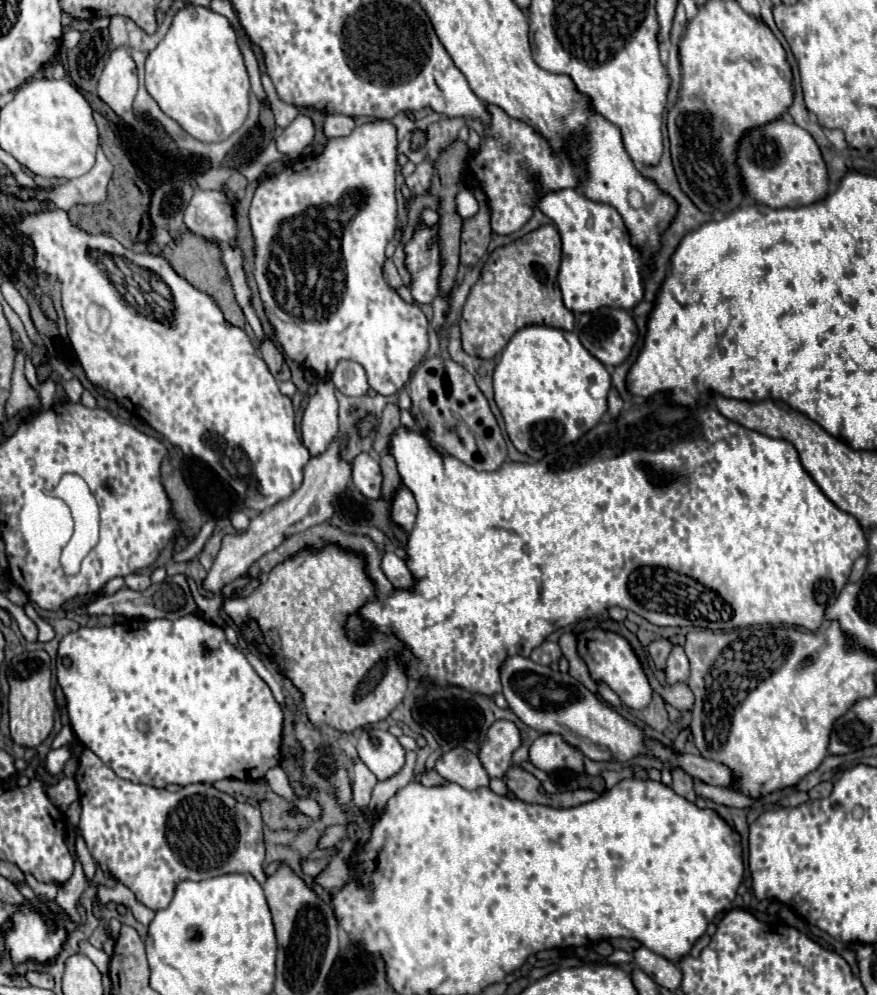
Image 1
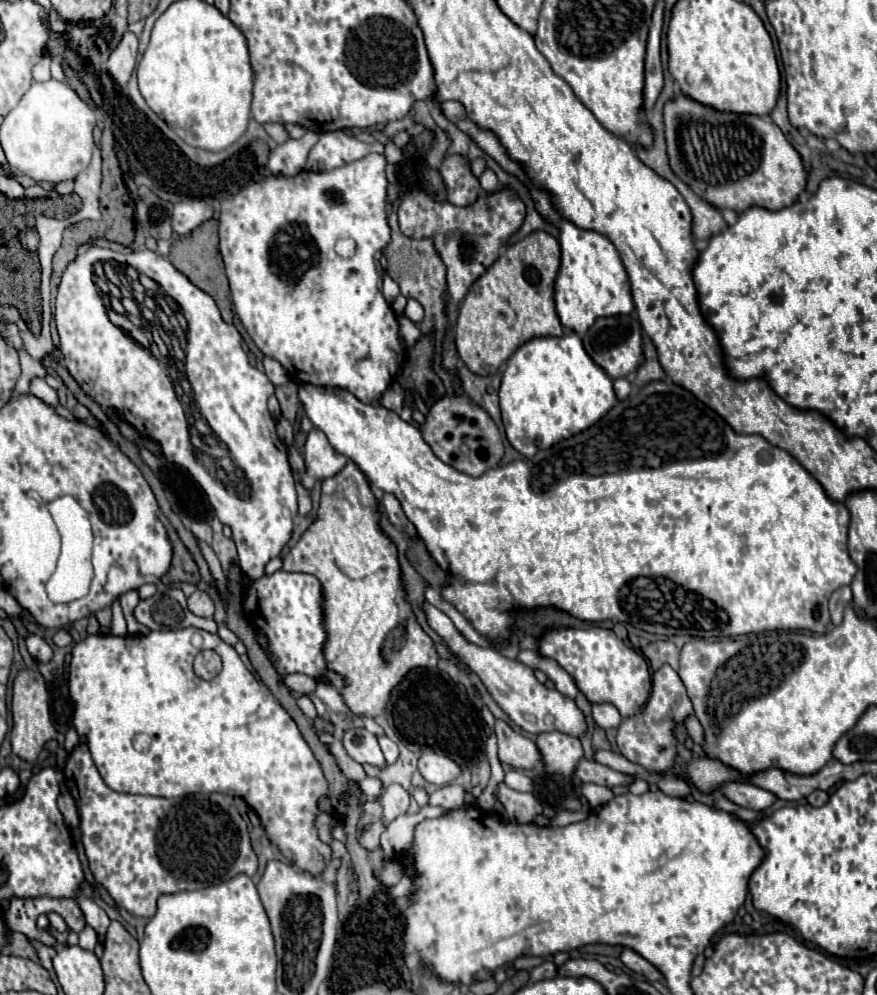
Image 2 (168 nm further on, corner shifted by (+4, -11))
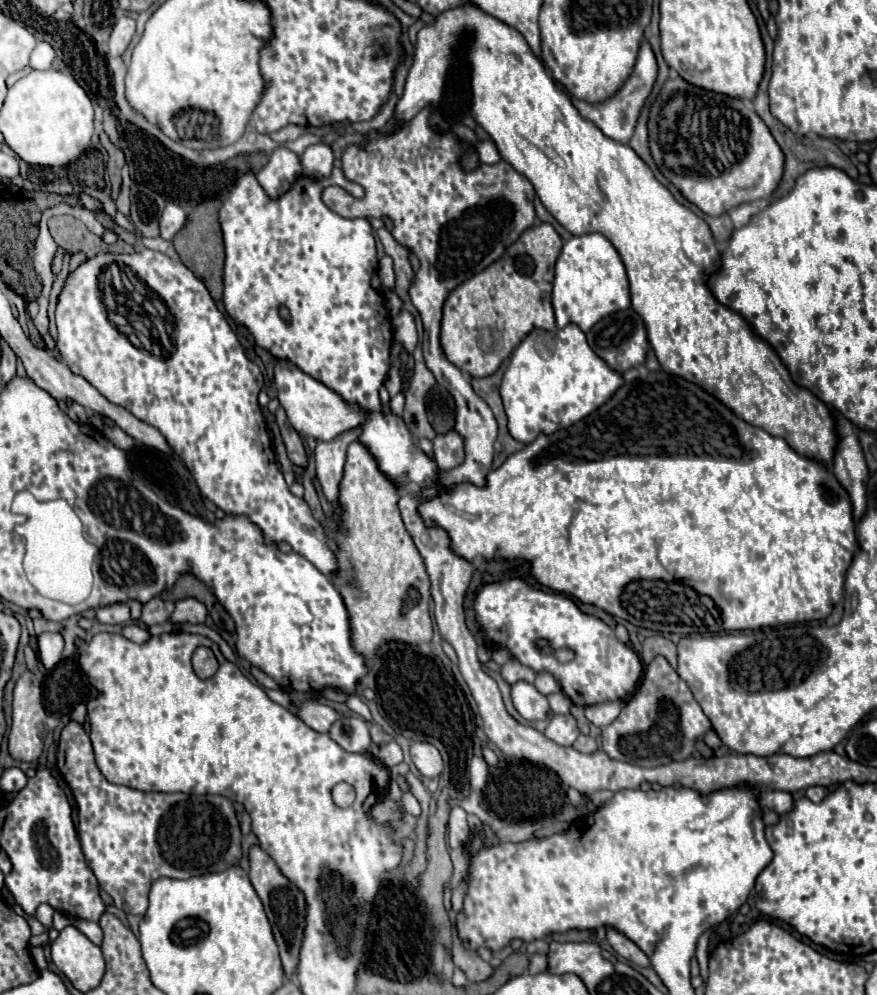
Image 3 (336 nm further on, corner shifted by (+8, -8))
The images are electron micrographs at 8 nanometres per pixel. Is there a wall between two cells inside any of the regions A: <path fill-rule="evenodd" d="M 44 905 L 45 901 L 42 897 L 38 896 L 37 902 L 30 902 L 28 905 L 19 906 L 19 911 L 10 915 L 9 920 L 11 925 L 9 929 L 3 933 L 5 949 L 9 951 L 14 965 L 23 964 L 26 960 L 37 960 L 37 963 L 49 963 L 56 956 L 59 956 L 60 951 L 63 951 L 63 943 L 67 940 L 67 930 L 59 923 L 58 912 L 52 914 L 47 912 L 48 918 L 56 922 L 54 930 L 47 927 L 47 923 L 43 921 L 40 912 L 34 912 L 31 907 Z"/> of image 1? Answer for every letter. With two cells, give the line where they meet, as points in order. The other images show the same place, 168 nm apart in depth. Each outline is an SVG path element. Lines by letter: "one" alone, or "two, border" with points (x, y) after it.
A: one

